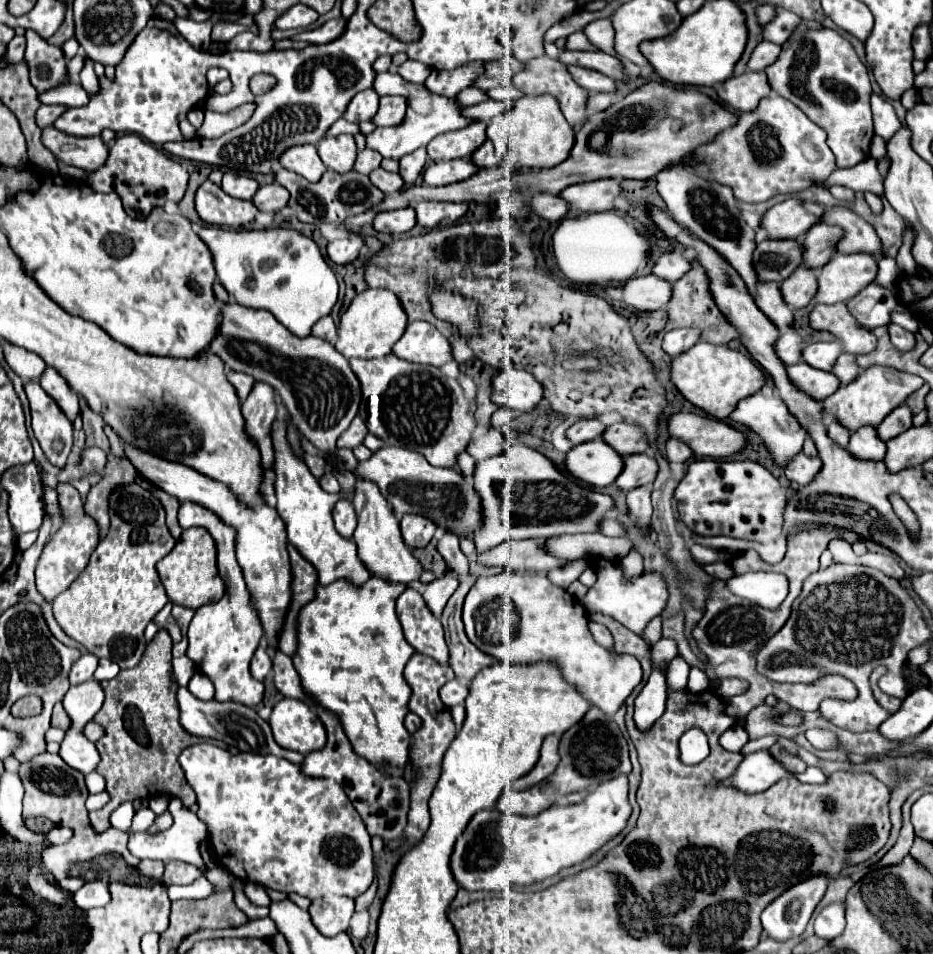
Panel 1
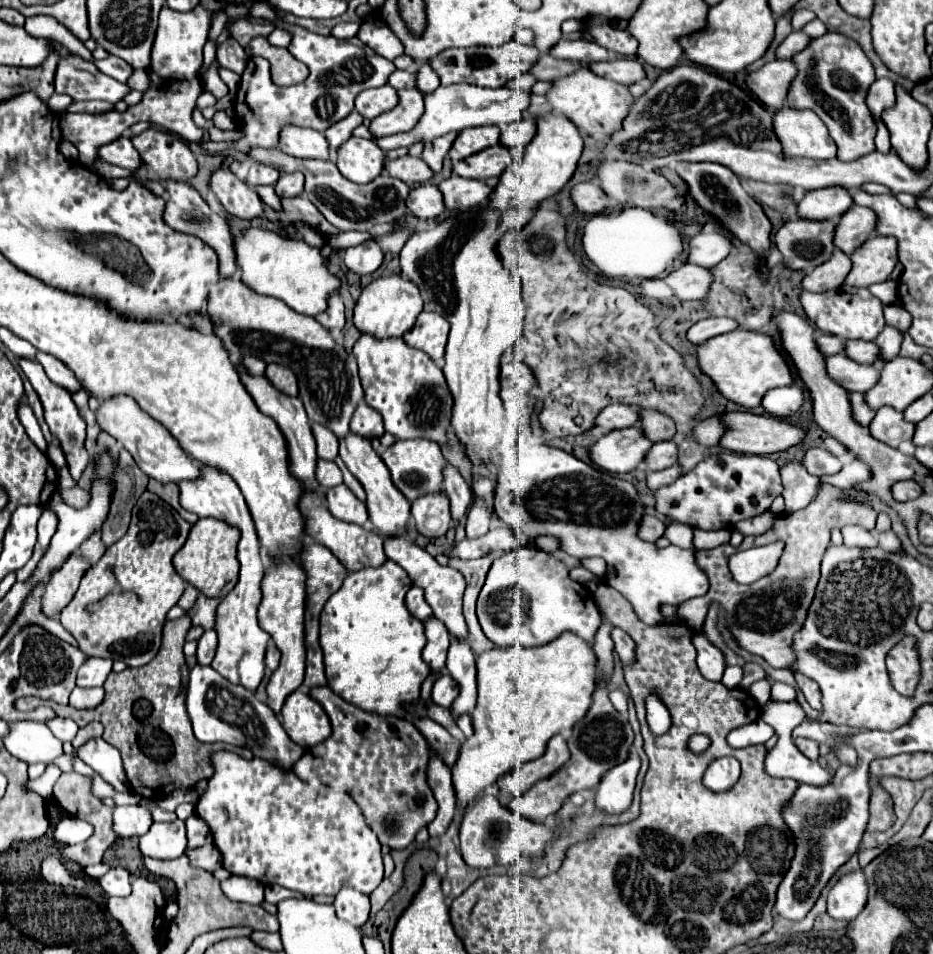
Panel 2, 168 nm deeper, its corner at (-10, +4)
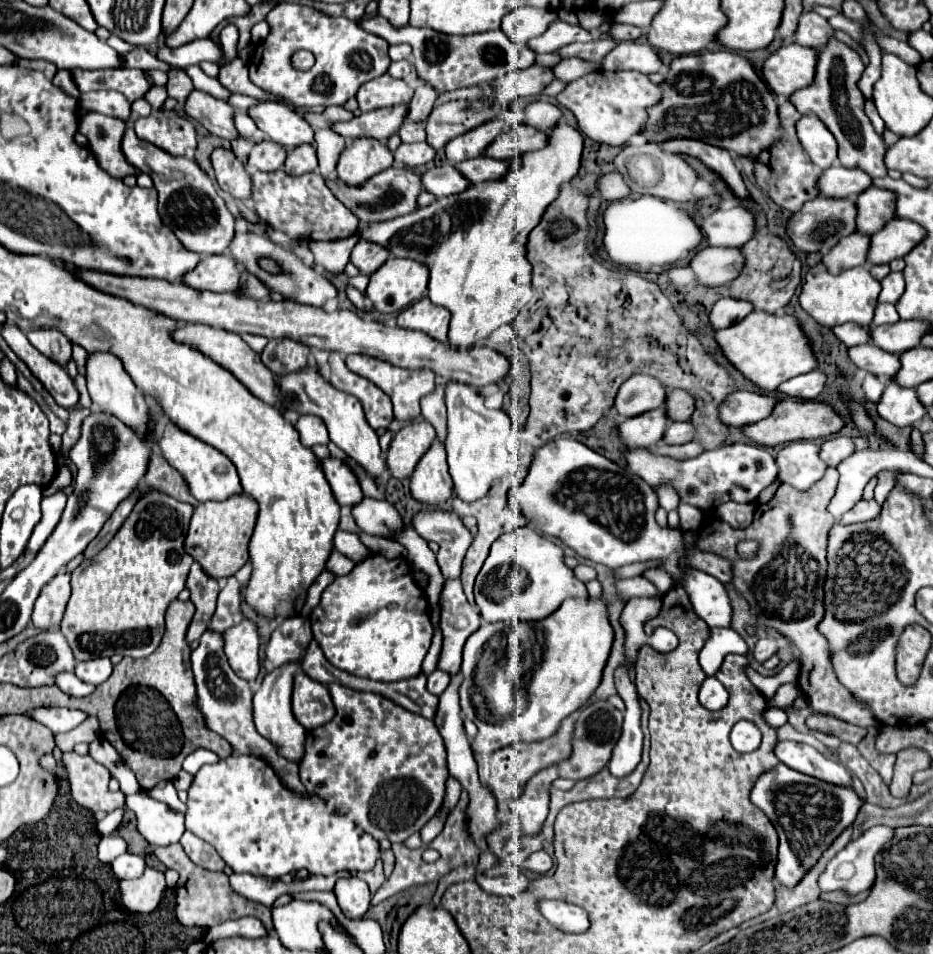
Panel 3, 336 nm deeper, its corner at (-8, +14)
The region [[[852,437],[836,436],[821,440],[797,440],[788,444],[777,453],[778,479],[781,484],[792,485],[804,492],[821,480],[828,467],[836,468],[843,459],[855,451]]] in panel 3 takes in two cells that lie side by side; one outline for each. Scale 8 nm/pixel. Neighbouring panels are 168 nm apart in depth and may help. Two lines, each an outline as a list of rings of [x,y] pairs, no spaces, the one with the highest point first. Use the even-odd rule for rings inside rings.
[[[836,436],[821,439],[820,458],[828,467],[836,468],[843,459],[850,457],[855,451],[852,437]]]
[[[797,440],[777,453],[778,479],[804,492],[821,480],[828,465],[820,458],[821,440]]]

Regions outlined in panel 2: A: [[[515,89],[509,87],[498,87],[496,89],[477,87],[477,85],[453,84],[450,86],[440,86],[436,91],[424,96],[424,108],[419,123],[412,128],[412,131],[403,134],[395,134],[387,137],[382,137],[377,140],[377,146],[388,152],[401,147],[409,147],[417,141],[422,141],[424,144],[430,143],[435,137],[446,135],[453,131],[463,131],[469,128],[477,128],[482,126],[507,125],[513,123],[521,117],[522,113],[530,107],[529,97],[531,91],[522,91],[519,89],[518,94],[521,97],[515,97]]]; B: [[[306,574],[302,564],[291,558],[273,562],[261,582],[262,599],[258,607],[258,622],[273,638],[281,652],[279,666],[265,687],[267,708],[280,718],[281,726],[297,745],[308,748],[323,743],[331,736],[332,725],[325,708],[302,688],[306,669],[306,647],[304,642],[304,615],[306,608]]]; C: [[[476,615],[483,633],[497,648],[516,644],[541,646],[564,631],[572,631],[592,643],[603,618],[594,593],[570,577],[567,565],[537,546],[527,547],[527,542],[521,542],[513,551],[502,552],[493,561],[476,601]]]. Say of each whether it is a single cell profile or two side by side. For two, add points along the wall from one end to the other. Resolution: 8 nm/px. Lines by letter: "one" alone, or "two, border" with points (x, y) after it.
A: one
B: two, border (301, 688), (298, 687), (286, 697), (280, 710), (280, 717)
C: one

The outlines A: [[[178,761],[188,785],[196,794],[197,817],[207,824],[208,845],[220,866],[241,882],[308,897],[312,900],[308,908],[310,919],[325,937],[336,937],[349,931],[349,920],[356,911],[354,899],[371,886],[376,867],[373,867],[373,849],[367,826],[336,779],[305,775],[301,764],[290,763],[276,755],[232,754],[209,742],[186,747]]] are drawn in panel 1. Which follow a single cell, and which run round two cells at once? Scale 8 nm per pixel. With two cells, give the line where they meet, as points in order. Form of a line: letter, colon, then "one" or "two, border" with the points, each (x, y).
A: two, border (353, 899), (348, 896), (329, 893), (312, 900)

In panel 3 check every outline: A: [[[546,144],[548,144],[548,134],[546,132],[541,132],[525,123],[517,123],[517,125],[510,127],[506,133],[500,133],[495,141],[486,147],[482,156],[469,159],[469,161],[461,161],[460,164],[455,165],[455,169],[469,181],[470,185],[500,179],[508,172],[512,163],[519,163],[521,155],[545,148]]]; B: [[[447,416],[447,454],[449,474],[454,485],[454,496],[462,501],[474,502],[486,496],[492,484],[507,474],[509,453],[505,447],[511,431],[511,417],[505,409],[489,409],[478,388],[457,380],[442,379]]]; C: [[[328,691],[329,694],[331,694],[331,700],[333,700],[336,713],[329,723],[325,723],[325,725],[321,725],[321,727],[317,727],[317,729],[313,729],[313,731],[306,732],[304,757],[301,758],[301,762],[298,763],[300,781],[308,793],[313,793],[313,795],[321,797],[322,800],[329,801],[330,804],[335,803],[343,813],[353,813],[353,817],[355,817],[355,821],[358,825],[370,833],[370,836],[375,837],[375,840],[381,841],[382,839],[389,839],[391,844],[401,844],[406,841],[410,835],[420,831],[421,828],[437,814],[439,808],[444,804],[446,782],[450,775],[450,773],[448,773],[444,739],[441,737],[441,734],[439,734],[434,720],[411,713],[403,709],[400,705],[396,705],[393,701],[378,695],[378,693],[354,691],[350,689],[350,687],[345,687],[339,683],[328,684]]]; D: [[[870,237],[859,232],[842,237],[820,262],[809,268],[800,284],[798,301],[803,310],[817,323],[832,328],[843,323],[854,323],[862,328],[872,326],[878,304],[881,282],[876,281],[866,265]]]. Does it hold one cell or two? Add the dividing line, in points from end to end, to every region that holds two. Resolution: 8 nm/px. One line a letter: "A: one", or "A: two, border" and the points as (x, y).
A: two, border (482, 156), (512, 160), (516, 157), (518, 159)
B: one
C: one
D: two, border (819, 262), (833, 274), (853, 266), (865, 264)

